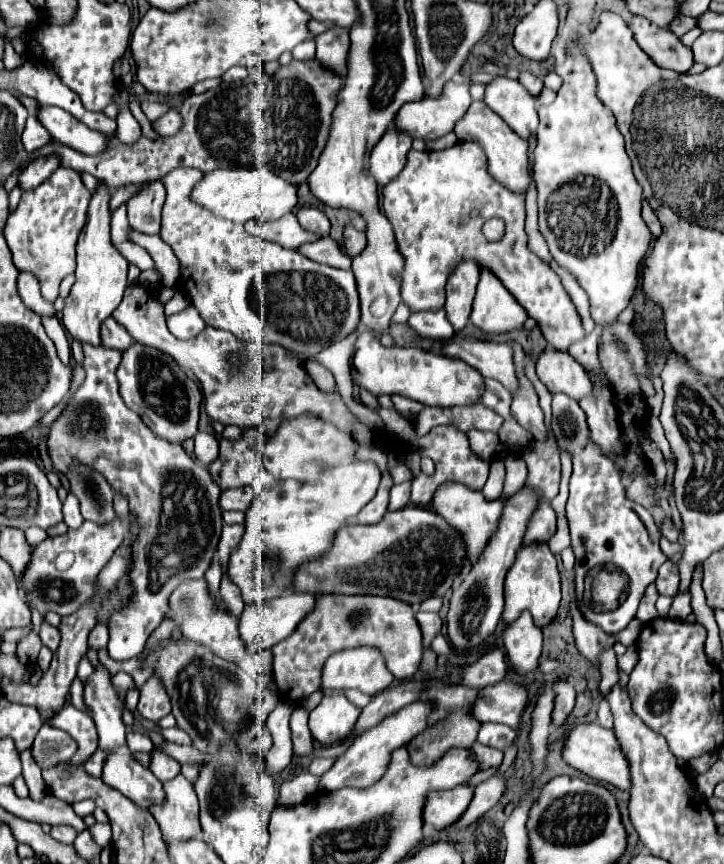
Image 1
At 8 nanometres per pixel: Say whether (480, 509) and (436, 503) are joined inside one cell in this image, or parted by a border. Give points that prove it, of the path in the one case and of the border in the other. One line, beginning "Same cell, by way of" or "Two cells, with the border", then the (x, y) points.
Same cell, by way of (473, 499)

